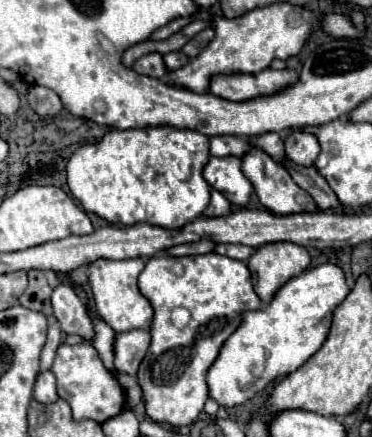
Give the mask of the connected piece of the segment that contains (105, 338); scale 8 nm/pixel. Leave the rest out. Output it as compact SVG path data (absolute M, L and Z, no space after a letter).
M93 318L93 320L95 320L95 340L93 340L93 348L99 352L103 364L111 370L113 368L113 336L115 336L115 330L109 328L99 318Z

